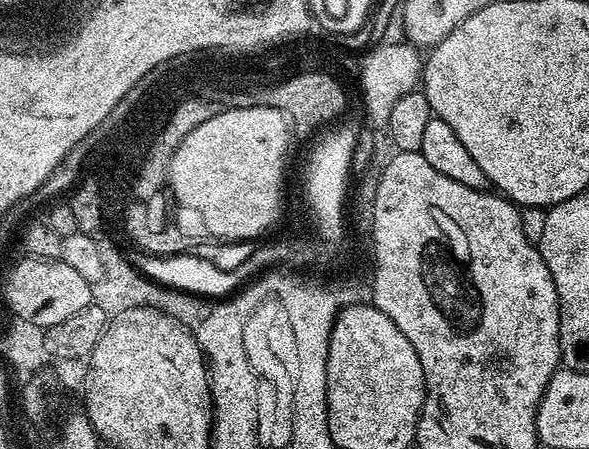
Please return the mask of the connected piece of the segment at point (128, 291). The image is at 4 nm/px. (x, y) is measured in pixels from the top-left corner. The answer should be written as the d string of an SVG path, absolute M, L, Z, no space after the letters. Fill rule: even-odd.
M114 254L105 255L105 270L103 276L90 288L92 302L99 305L109 316L128 312L128 308L156 308L168 316L172 316L180 324L196 328L200 323L207 321L212 314L212 306L205 297L187 294L182 290L174 290L170 286L162 286L143 274L136 265L117 258ZM211 310L211 314L210 314ZM210 314L210 315L209 315Z

